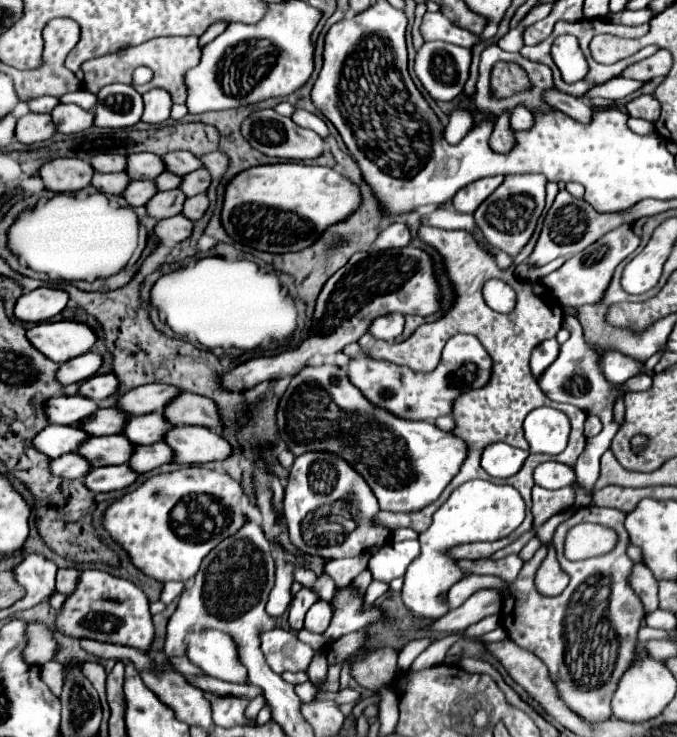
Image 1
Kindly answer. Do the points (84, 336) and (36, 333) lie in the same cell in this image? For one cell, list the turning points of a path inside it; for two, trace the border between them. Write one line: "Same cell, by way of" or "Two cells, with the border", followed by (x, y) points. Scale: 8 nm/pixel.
Same cell, by way of (60, 331)

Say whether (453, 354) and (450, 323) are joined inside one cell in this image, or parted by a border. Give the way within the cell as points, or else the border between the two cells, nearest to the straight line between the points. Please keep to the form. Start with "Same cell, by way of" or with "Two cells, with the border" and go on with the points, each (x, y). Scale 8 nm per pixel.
Two cells, with the border (418, 371), (430, 372), (434, 370), (440, 362), (441, 352), (446, 343), (457, 334), (475, 335), (480, 340), (480, 343), (485, 346), (492, 361)

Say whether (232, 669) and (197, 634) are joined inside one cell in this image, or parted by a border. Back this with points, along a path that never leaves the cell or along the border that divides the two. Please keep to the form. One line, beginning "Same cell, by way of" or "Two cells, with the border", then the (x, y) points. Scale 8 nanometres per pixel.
Same cell, by way of (214, 648)

